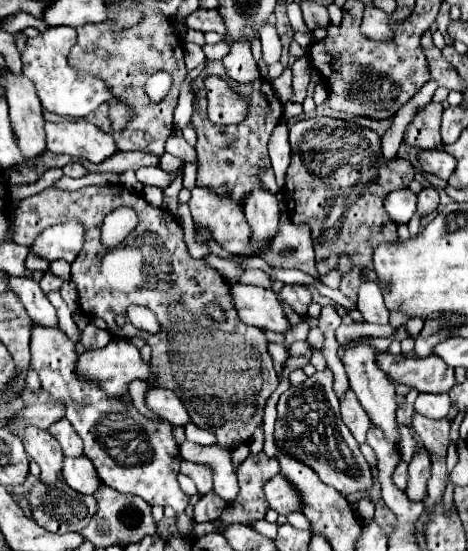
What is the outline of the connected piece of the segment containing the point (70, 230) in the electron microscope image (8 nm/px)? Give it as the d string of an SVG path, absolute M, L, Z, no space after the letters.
M67 221L61 225L53 225L45 229L35 243L31 245L33 251L37 251L39 257L47 261L65 259L67 263L73 263L79 255L81 247L85 243L85 227L79 221Z

